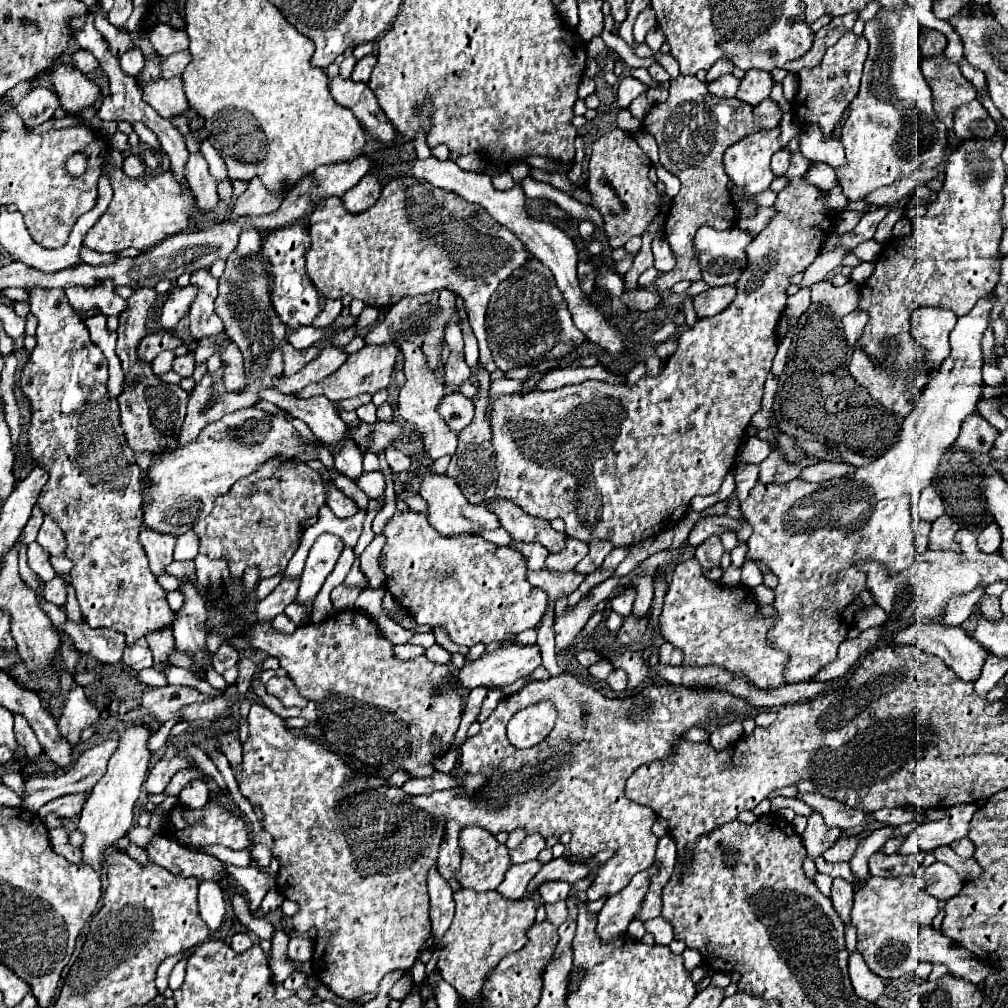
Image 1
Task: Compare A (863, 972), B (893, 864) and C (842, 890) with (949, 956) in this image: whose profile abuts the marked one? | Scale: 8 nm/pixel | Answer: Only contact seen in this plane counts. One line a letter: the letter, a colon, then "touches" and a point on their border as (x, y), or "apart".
A: touches (869, 967)
B: touches (891, 877)
C: touches (852, 905)

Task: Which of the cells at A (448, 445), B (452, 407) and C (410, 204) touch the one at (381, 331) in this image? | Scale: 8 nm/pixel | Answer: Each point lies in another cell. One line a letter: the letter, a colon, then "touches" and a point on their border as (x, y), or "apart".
A: touches (418, 346)
B: apart
C: touches (421, 294)

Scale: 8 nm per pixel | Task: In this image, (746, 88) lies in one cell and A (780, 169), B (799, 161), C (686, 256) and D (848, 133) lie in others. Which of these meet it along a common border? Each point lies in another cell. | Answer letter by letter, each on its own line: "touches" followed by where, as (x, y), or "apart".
A: apart
B: apart
C: touches (749, 103)
D: apart

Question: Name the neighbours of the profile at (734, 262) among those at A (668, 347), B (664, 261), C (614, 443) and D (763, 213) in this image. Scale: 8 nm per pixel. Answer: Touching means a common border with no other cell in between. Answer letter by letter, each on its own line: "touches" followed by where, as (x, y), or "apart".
A: apart
B: apart
C: touches (746, 261)
D: touches (747, 232)

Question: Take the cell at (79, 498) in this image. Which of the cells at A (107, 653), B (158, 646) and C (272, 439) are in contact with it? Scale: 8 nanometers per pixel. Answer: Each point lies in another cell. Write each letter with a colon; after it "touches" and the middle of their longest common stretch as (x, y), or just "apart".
A: touches (107, 628)
B: touches (157, 629)
C: touches (142, 502)

